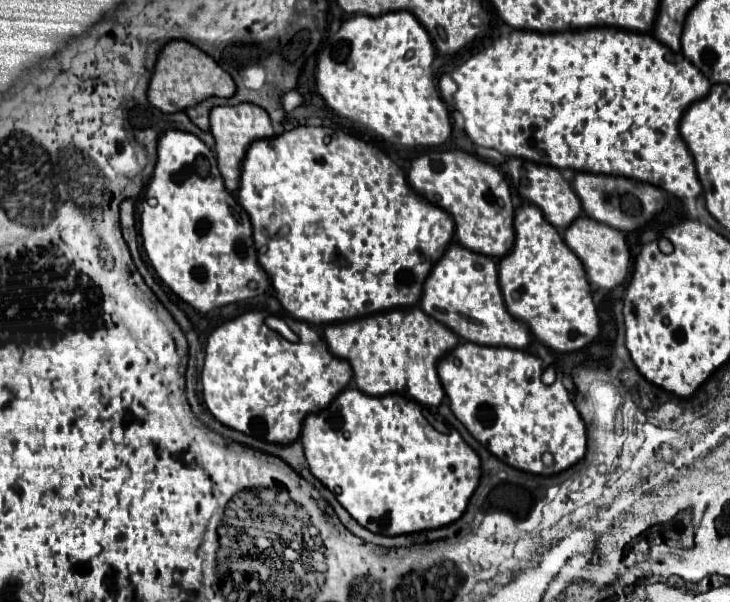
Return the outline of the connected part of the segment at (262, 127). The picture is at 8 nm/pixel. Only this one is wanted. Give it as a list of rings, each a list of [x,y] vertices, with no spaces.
[[[241,103],[235,107],[215,107],[211,111],[211,133],[215,137],[215,153],[219,171],[223,175],[225,187],[233,193],[239,189],[239,177],[241,177],[241,163],[247,153],[247,147],[257,139],[269,139],[273,137],[273,127],[269,115],[251,103]]]

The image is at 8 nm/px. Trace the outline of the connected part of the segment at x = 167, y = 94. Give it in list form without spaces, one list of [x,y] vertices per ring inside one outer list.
[[[171,41],[161,51],[149,83],[149,103],[163,113],[177,113],[199,105],[207,97],[233,97],[235,81],[207,53],[187,41]]]

